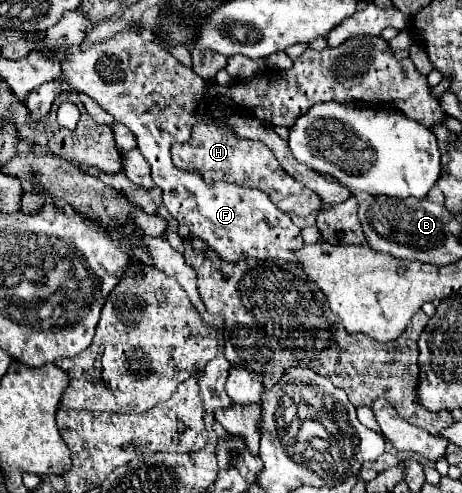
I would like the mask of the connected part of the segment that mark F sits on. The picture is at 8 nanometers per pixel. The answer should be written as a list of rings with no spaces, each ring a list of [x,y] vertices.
[[[122,32],[114,38],[106,40],[104,44],[96,46],[72,46],[60,54],[62,58],[62,74],[68,78],[68,82],[78,90],[94,98],[108,114],[116,118],[116,122],[126,124],[136,140],[138,150],[148,160],[152,168],[152,180],[162,190],[162,202],[168,208],[168,212],[178,220],[180,228],[188,234],[200,236],[208,242],[208,246],[224,260],[238,262],[244,258],[258,258],[258,260],[286,260],[286,262],[298,262],[294,252],[304,246],[300,228],[294,226],[290,216],[282,210],[278,210],[264,192],[258,192],[256,188],[246,188],[238,184],[228,182],[216,182],[206,184],[198,174],[178,170],[170,160],[170,148],[172,144],[182,144],[190,138],[190,130],[196,124],[198,118],[204,116],[204,80],[188,66],[180,64],[168,50],[160,48],[158,44],[142,38],[138,32]]]

